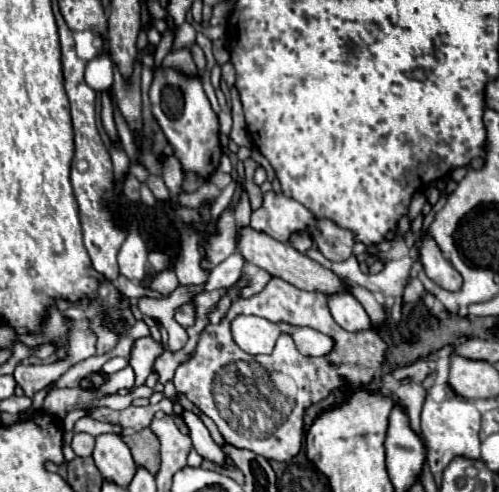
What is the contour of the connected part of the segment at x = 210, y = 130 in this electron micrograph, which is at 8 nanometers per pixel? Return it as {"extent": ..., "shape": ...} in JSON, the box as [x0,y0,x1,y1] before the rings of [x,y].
{"extent":[150,68,222,180],"shape":[[[158,68],[150,86],[150,106],[156,124],[160,126],[172,148],[172,154],[180,160],[182,172],[192,172],[198,178],[208,180],[220,164],[222,147],[219,140],[218,116],[214,114],[202,90],[200,78],[182,76],[172,68]]]}

